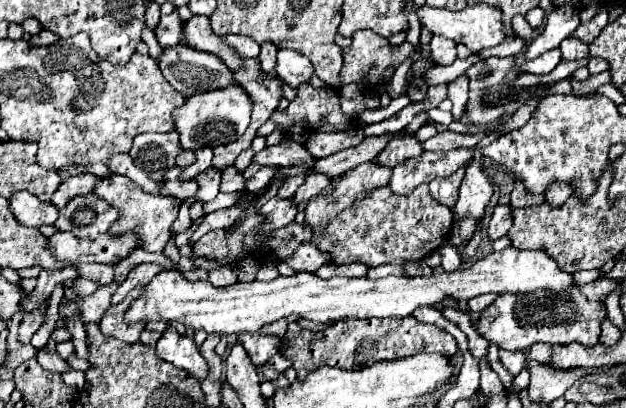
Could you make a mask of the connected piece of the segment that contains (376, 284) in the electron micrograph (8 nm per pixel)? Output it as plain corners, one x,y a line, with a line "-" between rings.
508,247
504,251
494,251
488,257
472,263
466,269
458,269
454,273
442,273
432,277
384,277
384,279
348,279
348,277
332,277
332,279
318,279
314,273
296,273
292,277
276,277
274,281
262,283
234,283
230,287
212,287
208,281
188,281
182,277
180,271
162,271
152,279
152,283
146,285
144,295
132,303
132,307
126,313
126,323
136,321
158,321
164,319
166,323
182,323
190,325
194,331
204,329
206,333
218,333
218,335
238,335
238,333
256,333
264,325
274,323
282,317
288,317
292,313
302,315
304,319
316,321
316,323
328,323
328,321
340,321
346,317
366,319
366,317
406,317
412,315
416,307
422,305
434,305
440,303
444,295
450,295
454,299
472,299
474,295
482,293
530,293
536,289
552,289
552,291
566,291
572,285
572,273
560,271
556,267
554,259
544,257
542,251
518,251
516,247

